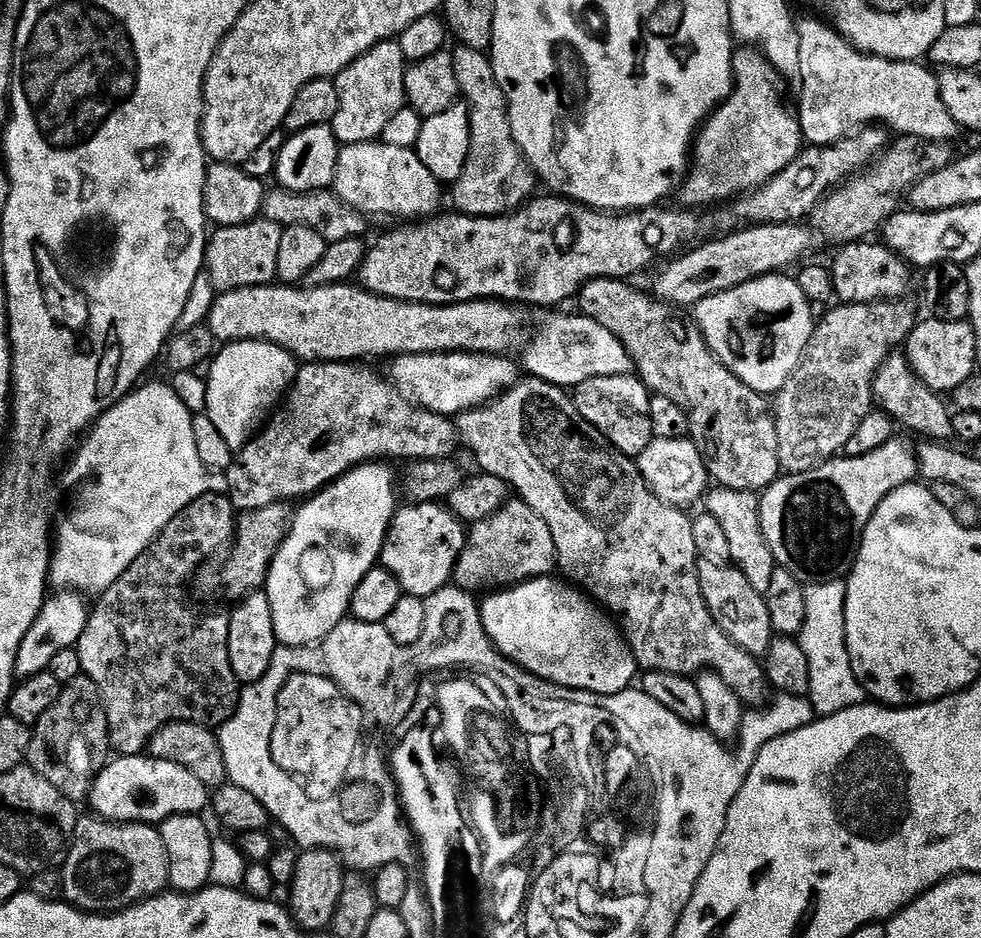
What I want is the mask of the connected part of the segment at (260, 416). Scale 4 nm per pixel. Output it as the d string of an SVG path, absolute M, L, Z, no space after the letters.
M239 340L224 344L217 351L207 369L208 393L204 400L208 403L206 414L222 438L226 438L226 446L239 450L252 441L288 395L288 389L296 382L297 371L295 356L265 340Z

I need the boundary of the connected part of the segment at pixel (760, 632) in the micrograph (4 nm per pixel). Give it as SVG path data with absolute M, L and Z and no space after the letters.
M700 560L698 563L698 578L702 598L706 598L706 606L718 626L722 626L724 633L732 639L746 654L757 658L764 658L770 650L774 637L770 626L770 610L766 610L764 593L754 590L750 586L750 578L742 574L740 569L727 564L718 566L712 561Z

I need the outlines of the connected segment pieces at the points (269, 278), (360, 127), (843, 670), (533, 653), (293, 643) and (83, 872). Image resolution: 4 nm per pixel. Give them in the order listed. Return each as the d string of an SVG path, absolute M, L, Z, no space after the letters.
M257 218L242 226L216 228L209 235L204 254L206 275L212 279L217 293L233 292L239 288L253 288L276 280L278 245L282 243L284 228L272 220Z
M399 41L376 44L337 75L338 114L331 122L337 143L356 145L373 143L383 137L386 125L407 105L405 98L405 68L408 61Z
M843 579L805 584L806 622L798 637L799 644L809 662L810 686L807 699L812 701L812 711L817 717L838 714L850 706L865 703L864 687L854 674L850 654L846 646L846 594L847 583Z
M542 576L539 580L525 580L523 584L518 584L503 590L493 591L491 594L483 597L480 604L480 617L482 624L489 638L494 642L494 646L503 655L505 660L512 660L519 668L534 674L541 680L547 680L549 685L555 686L561 690L575 690L585 694L602 694L603 696L613 696L619 692L625 692L628 688L633 687L632 680L638 676L638 665L634 654L628 648L628 643L624 641L624 634L620 631L615 619L595 600L589 598L579 587L573 586L571 583L565 582L563 579L556 580L552 576Z
M369 462L361 464L359 468L352 469L351 472L344 476L339 476L334 483L317 492L315 496L305 499L299 505L300 510L295 511L294 519L291 521L287 536L280 544L280 548L276 551L276 556L272 560L272 565L268 571L268 582L266 591L270 598L270 610L274 614L274 634L276 635L277 645L285 648L309 648L312 645L320 643L321 640L327 638L333 630L349 615L352 607L352 599L354 592L358 590L358 584L362 582L362 578L366 578L366 574L370 574L370 570L380 564L380 552L384 549L384 543L388 538L388 528L392 525L392 520L396 516L398 501L396 501L396 488L398 492L398 476L391 472L389 465L384 462Z
M95 814L81 815L76 821L72 849L62 866L64 873L64 900L82 912L111 914L133 908L144 900L161 895L169 887L168 851L162 842L159 827L151 824L113 824Z

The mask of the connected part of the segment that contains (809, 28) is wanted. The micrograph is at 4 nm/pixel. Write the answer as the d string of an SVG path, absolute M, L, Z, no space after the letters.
M823 19L803 20L797 23L798 62L800 63L800 108L798 119L805 141L819 146L845 140L853 132L865 126L883 126L900 136L917 136L924 141L955 141L958 129L950 110L942 102L940 87L936 81L937 73L931 67L910 60L887 60L877 56L867 56L859 52L849 40L837 32Z

